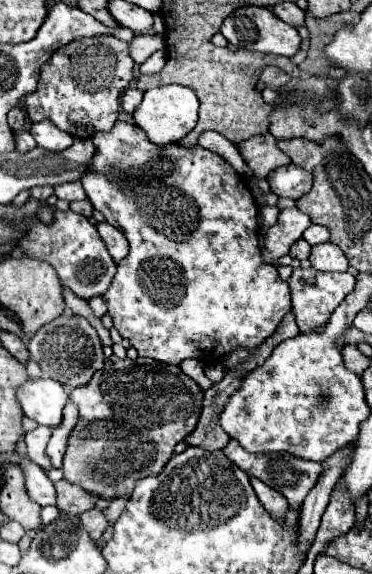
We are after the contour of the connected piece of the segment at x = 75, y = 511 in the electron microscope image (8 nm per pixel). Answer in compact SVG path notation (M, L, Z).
M69 481L55 483L55 489L57 489L57 509L67 515L73 515L73 517L93 509L95 503L99 501L97 495L89 495L89 491L85 491L83 487L77 487Z

